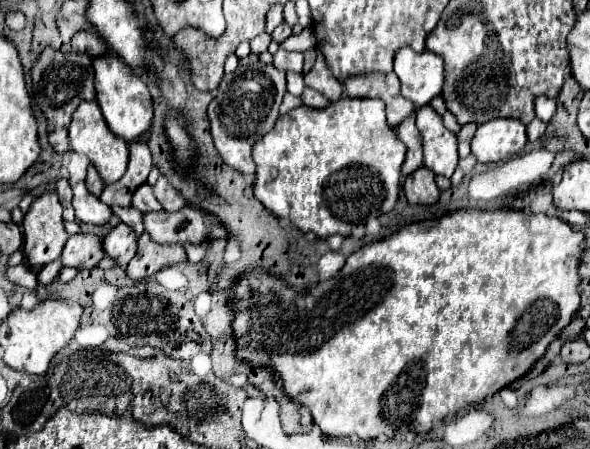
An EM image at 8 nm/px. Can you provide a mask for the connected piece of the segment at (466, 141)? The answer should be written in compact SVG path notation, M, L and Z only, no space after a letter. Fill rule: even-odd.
M466 124L466 126L462 126L460 132L456 134L456 138L458 138L458 156L460 156L460 158L466 158L466 156L470 154L470 140L472 140L476 128L478 128L478 126L474 126L474 124Z

